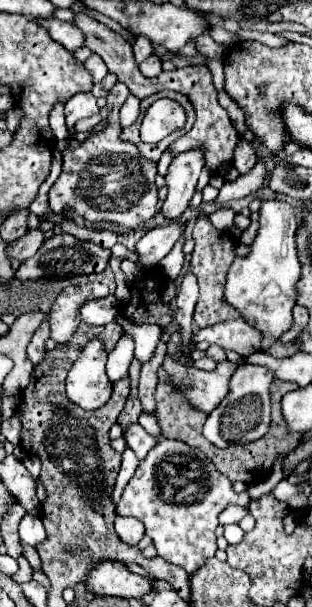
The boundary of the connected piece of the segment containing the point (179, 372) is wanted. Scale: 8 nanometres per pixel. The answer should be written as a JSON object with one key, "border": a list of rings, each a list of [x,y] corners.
{"border":[[[175,332],[171,334],[163,368],[171,374],[171,384],[175,388],[185,388],[191,404],[207,414],[221,404],[221,400],[227,396],[231,376],[239,366],[245,364],[245,358],[241,358],[239,362],[225,360],[225,362],[219,362],[215,370],[203,372],[203,370],[197,370],[193,364],[189,366],[179,364],[177,360],[179,356],[181,356],[181,336],[179,332]]]}

